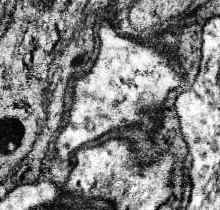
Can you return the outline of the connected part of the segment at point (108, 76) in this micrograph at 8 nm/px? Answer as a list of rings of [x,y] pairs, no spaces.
[[[104,21],[100,27],[100,53],[92,69],[76,81],[74,103],[70,107],[70,117],[66,127],[56,139],[56,157],[66,161],[84,143],[98,139],[100,135],[138,123],[148,131],[154,129],[154,121],[144,115],[144,109],[160,109],[170,89],[182,85],[182,75],[170,65],[172,55],[160,55],[150,45],[138,43],[130,37],[116,33],[116,29]]]

